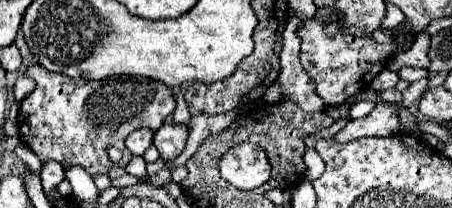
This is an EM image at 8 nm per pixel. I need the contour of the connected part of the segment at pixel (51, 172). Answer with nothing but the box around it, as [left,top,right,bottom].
[40,160,64,192]

